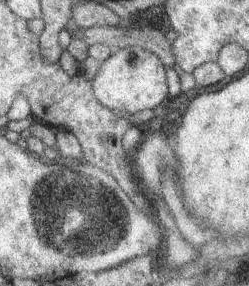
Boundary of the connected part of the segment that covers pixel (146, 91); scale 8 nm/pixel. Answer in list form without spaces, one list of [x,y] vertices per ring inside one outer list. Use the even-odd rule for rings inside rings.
[[[135,45],[120,49],[101,62],[91,83],[100,104],[126,116],[152,110],[169,97],[165,64],[154,53]]]

